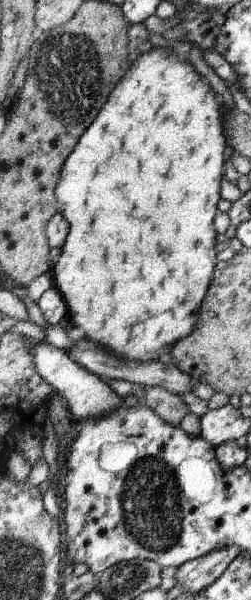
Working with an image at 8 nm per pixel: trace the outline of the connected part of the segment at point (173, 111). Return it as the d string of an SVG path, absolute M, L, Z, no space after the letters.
M154 46L148 53L140 55L130 71L122 77L122 83L113 89L104 109L94 119L92 125L82 136L78 151L70 154L70 163L66 163L66 171L58 179L57 196L61 214L69 221L69 232L58 262L52 264L53 283L59 289L68 308L67 323L82 327L85 337L96 345L101 345L108 353L118 355L122 359L130 359L136 363L152 363L160 359L162 349L172 347L180 339L186 339L200 321L201 305L212 286L212 271L216 259L216 233L214 233L214 217L216 205L221 199L222 175L224 175L224 149L226 139L222 131L222 113L216 93L209 82L199 74L195 67L186 61L180 61L172 49Z

